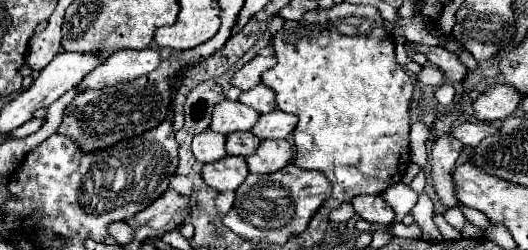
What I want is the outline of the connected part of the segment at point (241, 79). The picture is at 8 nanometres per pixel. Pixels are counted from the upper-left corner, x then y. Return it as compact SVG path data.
M255 56L249 64L245 64L243 68L239 68L235 72L235 76L231 78L231 84L241 88L241 90L249 90L257 84L261 84L261 74L269 68L273 68L277 62L275 56Z

